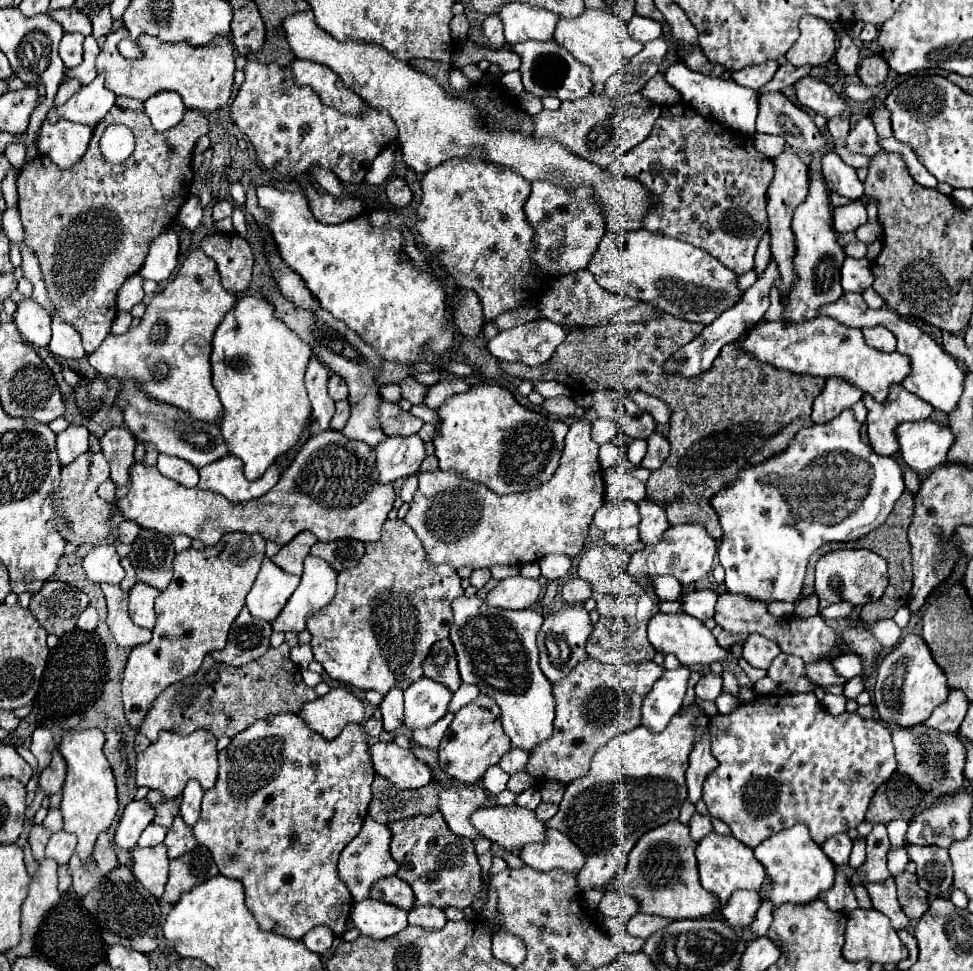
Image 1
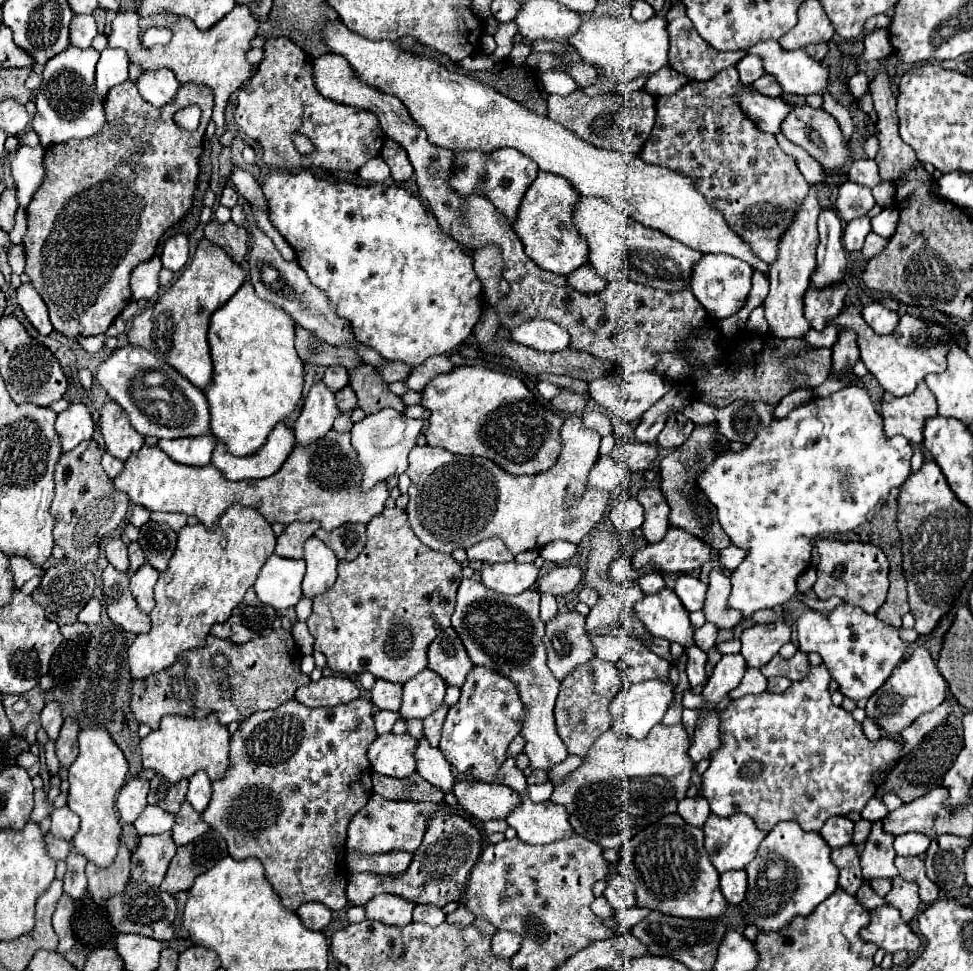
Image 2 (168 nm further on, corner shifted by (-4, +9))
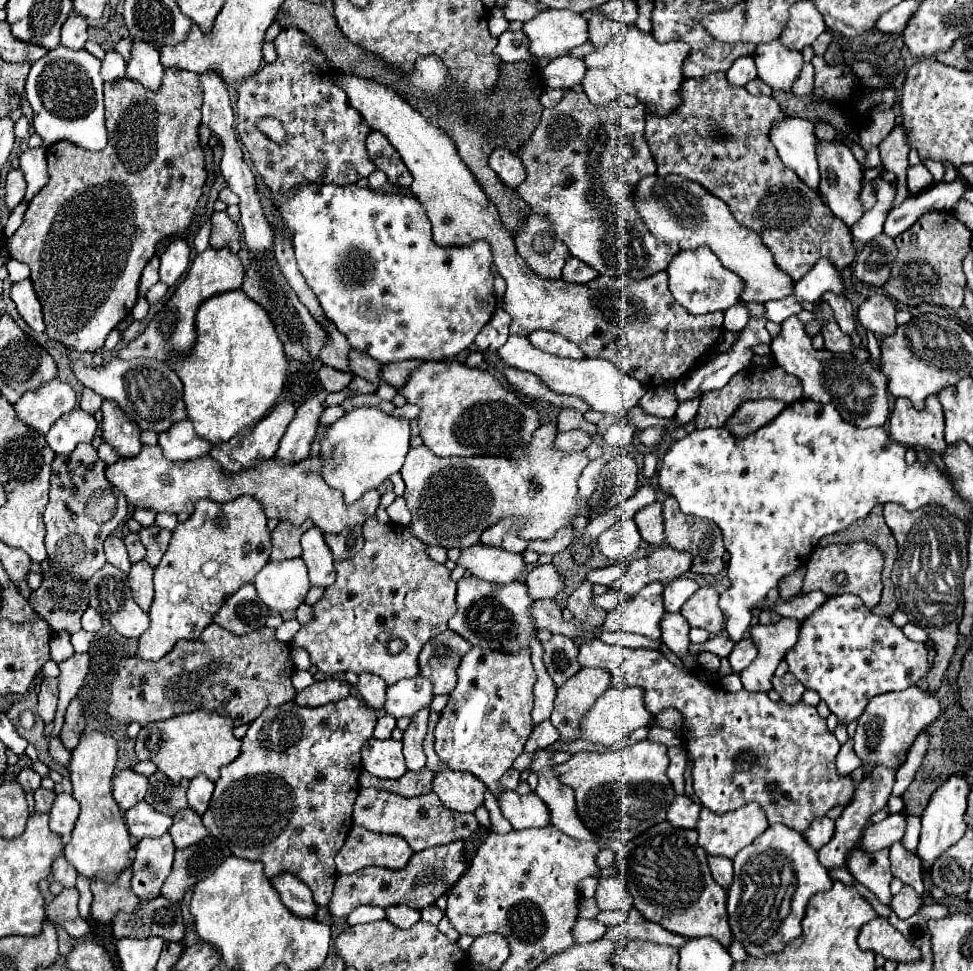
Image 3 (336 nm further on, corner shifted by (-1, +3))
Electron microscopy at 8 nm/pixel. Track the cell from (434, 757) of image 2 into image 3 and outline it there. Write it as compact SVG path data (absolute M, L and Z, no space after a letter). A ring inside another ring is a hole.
M421 708L413 718L407 730L403 732L403 754L409 770L425 768L425 752L421 748L421 742L427 732L427 716L429 708Z

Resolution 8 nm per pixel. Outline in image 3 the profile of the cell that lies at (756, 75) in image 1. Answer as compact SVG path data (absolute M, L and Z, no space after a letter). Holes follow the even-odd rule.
M743 56L743 58L739 58L737 62L731 64L731 68L729 68L725 74L727 74L727 80L729 80L733 86L745 86L749 80L753 80L753 78L757 76L753 56Z

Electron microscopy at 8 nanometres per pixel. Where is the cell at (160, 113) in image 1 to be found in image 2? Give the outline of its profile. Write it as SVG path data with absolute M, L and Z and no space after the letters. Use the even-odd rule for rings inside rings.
M158 70L158 72L144 72L138 80L138 90L146 102L150 102L156 108L164 108L174 100L174 96L180 90L180 84L170 70Z

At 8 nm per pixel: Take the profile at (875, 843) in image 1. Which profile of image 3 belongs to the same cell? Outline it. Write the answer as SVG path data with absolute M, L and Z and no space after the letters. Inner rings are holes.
M855 848L849 860L849 872L859 884L869 888L881 904L891 904L893 896L889 892L889 884L893 874L889 870L889 848L877 850L873 854L863 854L859 848Z

